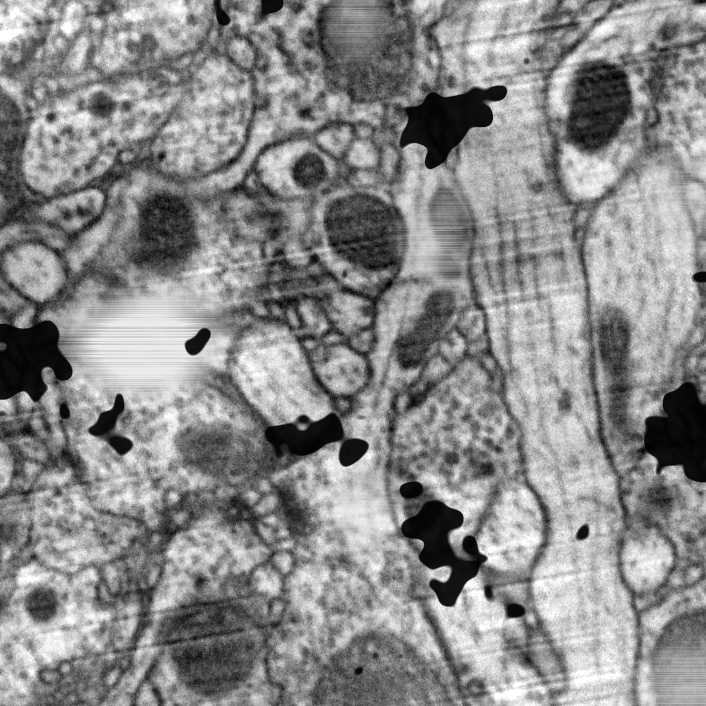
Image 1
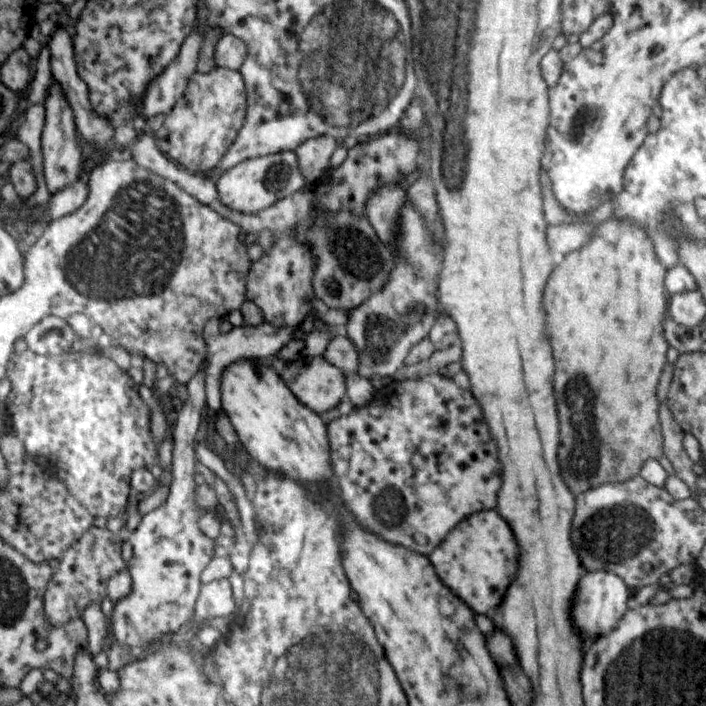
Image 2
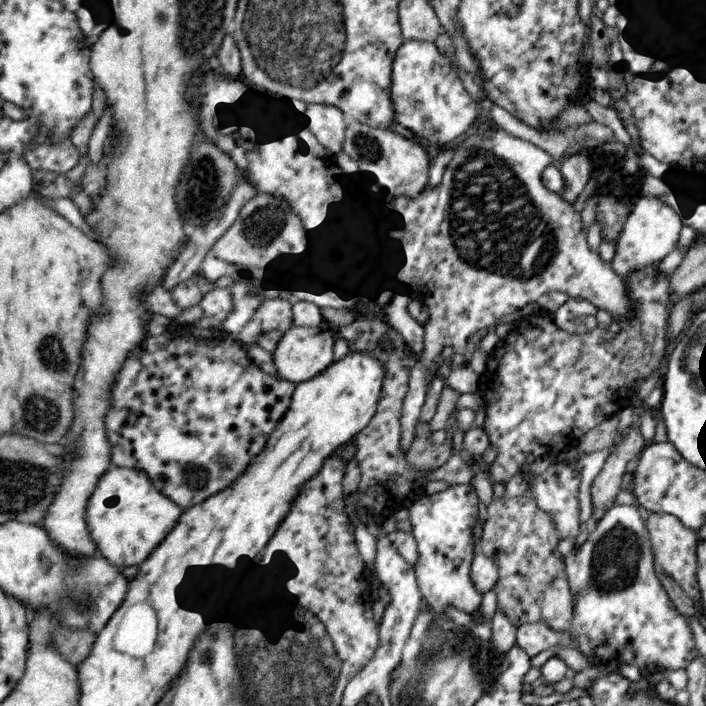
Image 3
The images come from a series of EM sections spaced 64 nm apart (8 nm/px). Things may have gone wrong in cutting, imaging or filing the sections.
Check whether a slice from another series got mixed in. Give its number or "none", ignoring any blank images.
none

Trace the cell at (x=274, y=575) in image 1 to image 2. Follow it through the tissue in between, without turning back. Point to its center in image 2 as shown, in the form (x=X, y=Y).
(x=215, y=600)

